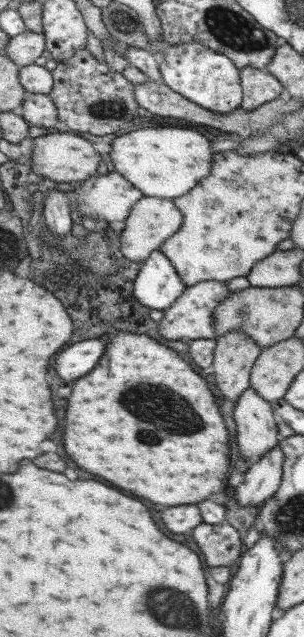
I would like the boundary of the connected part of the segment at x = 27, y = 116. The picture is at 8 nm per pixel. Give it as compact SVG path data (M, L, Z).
M25 93L21 118L29 127L49 129L56 124L56 108L48 95Z

